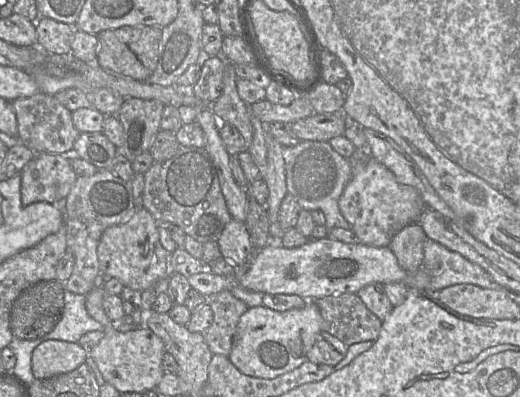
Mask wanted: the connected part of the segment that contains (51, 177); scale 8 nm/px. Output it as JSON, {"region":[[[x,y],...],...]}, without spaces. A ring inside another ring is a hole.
{"region":[[[39,153],[36,154],[20,171],[20,177],[21,177],[21,202],[22,205],[27,206],[30,205],[32,203],[36,203],[36,202],[48,202],[53,204],[54,206],[58,206],[58,208],[64,212],[64,225],[65,225],[65,200],[66,197],[68,196],[72,186],[74,185],[76,179],[77,179],[77,175],[75,174],[75,172],[73,171],[73,169],[71,168],[71,165],[69,163],[69,158],[68,156],[65,155],[61,155],[61,154],[53,154],[53,153]]]}

